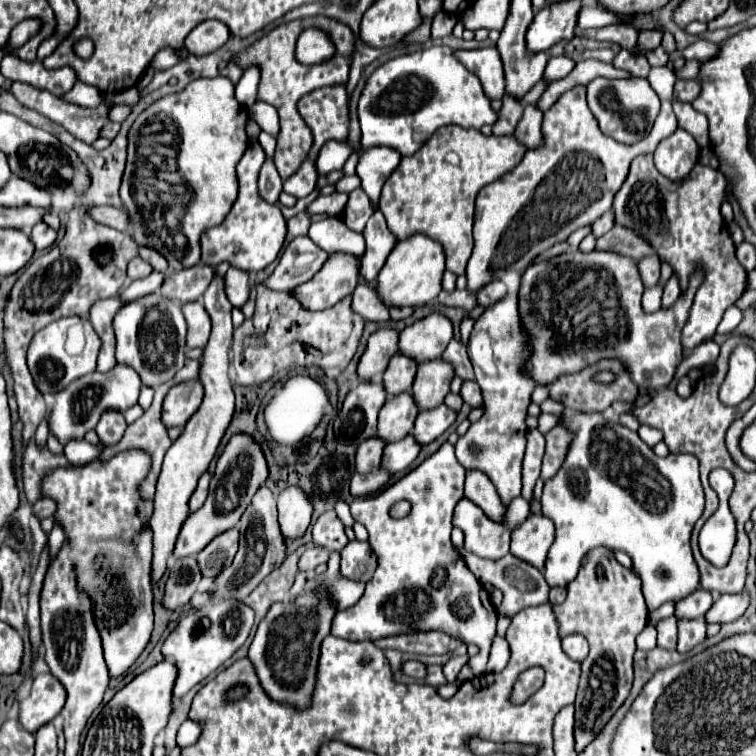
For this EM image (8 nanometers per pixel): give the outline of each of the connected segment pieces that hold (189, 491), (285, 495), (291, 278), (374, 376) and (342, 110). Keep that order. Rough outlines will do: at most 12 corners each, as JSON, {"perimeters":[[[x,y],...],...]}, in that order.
{"perimeters":[[[205,295],[213,329],[201,357],[205,399],[169,447],[151,517],[157,583],[233,417],[231,303]],[[301,487],[283,489],[277,499],[281,533],[297,539],[313,515]],[[309,237],[287,245],[265,283],[291,291],[309,281],[329,253]],[[395,329],[369,337],[359,379],[381,381],[397,353]],[[345,87],[317,89],[297,103],[317,143],[347,137]]]}

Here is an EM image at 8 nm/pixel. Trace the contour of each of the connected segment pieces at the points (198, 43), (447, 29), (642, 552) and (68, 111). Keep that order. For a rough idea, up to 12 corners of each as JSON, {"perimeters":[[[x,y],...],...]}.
{"perimeters":[[[203,21],[185,39],[193,55],[223,47],[229,29],[221,21]],[[439,11],[431,25],[431,37],[451,35],[457,17]],[[601,413],[545,481],[547,583],[625,551],[649,611],[699,587],[697,457]],[[13,83],[21,105],[93,143],[109,121],[111,105],[135,105],[137,87],[109,93],[93,109],[49,91]]]}

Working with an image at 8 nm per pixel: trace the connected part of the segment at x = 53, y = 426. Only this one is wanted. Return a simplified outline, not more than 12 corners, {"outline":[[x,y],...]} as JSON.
{"outline":[[127,365],[55,393],[47,419],[61,445],[81,441],[103,411],[123,413],[141,379]]}

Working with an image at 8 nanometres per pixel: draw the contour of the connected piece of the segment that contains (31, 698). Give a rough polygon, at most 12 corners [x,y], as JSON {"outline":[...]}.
{"outline":[[51,673],[37,675],[19,703],[29,733],[55,719],[65,687]]}

